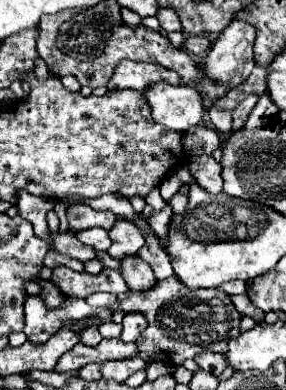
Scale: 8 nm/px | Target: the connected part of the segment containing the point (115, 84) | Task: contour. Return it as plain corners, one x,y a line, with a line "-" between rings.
122,60
110,82
108,82
108,90
124,90
124,88
132,88
132,90
140,90
144,92
148,88
148,84
152,82
168,82
178,86
180,84
180,76
164,66
158,64
144,64
144,62
132,62
132,60

